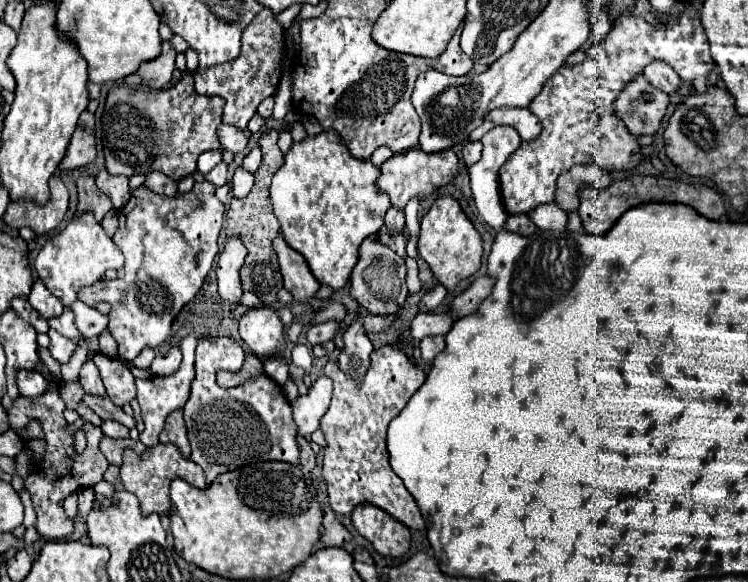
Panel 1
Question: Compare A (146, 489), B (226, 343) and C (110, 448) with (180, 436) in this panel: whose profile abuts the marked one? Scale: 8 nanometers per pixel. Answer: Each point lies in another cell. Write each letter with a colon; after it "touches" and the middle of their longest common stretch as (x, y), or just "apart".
A: touches (177, 448)
B: touches (186, 432)
C: apart

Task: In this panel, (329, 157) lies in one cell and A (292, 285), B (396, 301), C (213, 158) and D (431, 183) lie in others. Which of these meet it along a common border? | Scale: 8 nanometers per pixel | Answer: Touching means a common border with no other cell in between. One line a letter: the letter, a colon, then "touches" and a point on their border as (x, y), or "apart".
A: touches (304, 258)
B: touches (358, 254)
C: apart
D: touches (378, 188)

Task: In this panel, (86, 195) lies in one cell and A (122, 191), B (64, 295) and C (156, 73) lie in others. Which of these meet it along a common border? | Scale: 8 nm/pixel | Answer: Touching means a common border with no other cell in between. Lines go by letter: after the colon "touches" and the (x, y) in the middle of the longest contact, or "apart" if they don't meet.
A: touches (103, 192)
B: touches (93, 216)
C: apart

